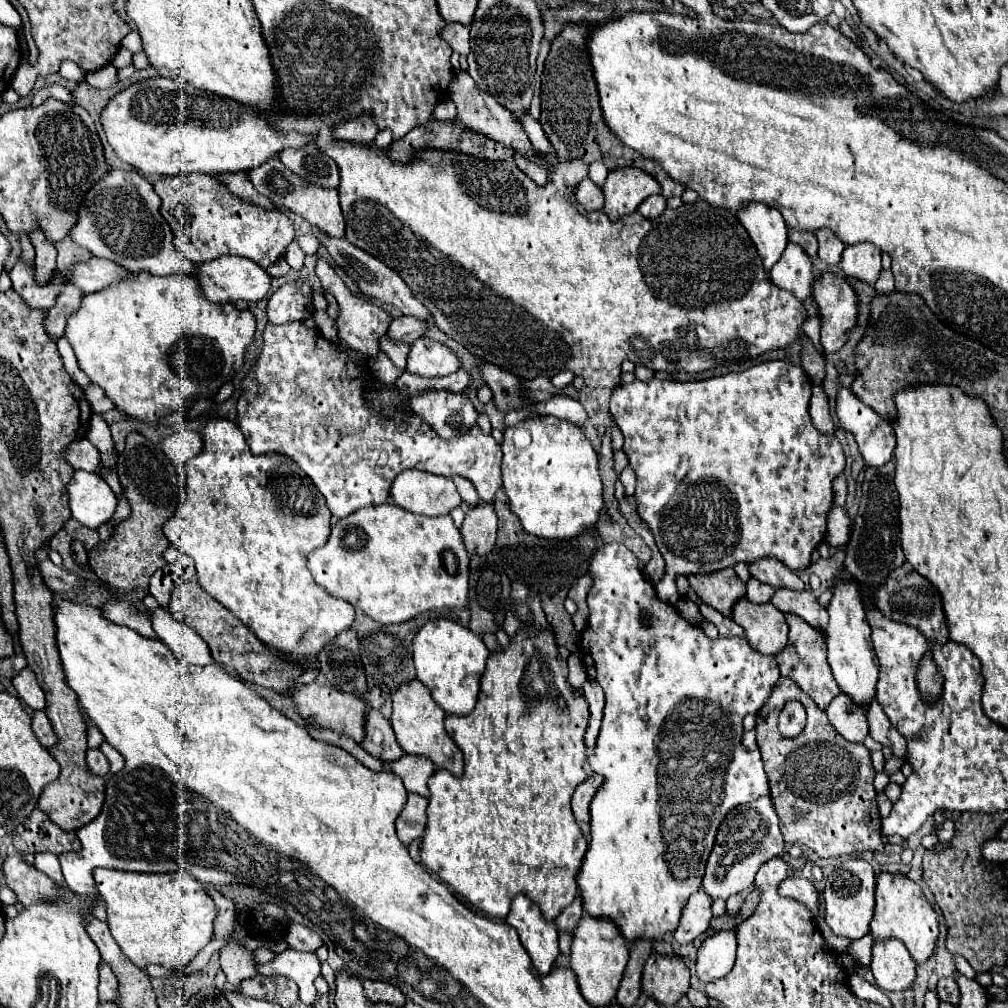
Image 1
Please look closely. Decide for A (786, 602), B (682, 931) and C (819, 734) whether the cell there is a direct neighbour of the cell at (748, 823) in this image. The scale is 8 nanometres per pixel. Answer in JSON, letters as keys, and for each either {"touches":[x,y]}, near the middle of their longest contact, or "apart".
{"A":"apart","B":{"touches":[707,894]},"C":{"touches":[778,821]}}

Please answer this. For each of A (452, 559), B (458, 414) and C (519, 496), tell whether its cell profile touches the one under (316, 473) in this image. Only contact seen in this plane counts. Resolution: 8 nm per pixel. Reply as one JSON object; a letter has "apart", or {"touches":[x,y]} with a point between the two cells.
{"A":{"touches":[361,508]},"B":{"touches":[434,429]},"C":{"touches":[501,466]}}

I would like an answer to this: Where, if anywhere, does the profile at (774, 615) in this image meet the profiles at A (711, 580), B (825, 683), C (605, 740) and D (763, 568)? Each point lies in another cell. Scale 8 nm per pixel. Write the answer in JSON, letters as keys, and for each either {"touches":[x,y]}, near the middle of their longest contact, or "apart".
{"A":{"touches":[734,604]},"B":{"touches":[787,635]},"C":{"touches":[755,648]},"D":"apart"}

